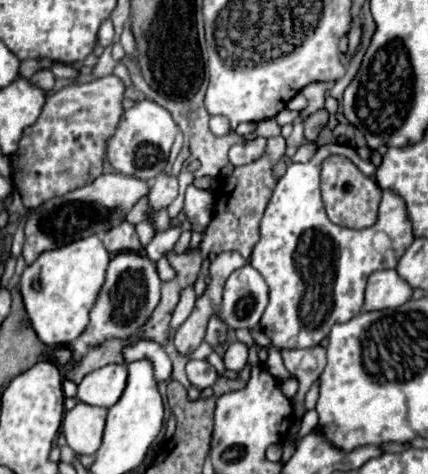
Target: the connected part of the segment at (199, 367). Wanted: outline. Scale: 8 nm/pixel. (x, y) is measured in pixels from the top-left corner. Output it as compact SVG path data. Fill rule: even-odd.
M189 360L189 364L187 364L187 378L189 378L189 382L197 390L205 390L205 388L211 388L215 384L215 380L219 378L219 374L205 360Z

